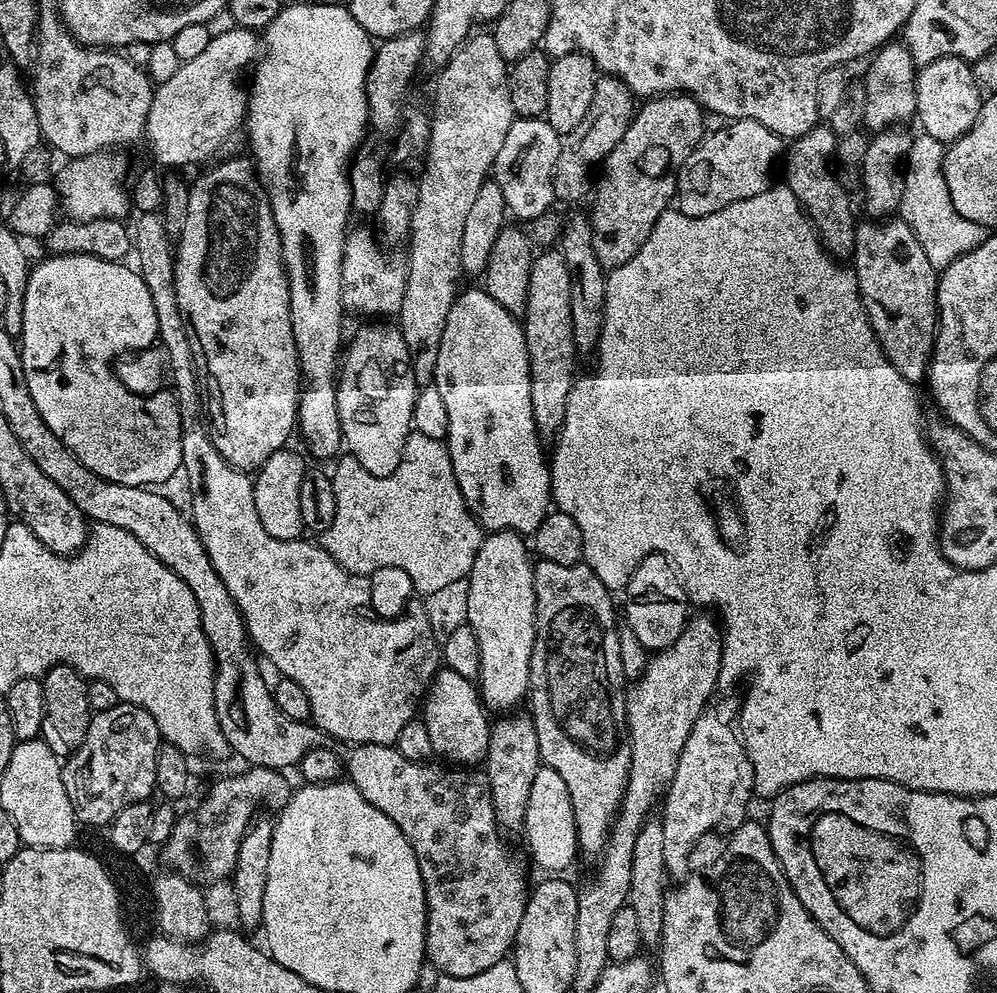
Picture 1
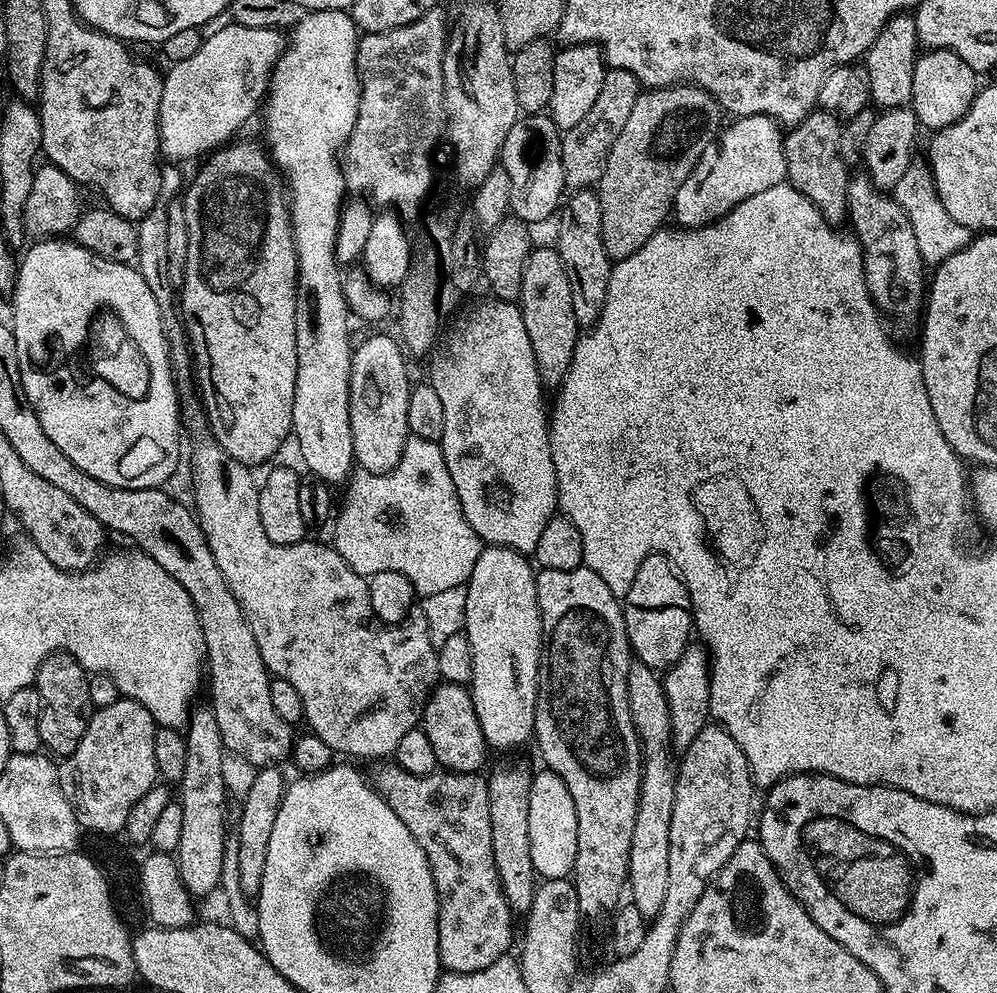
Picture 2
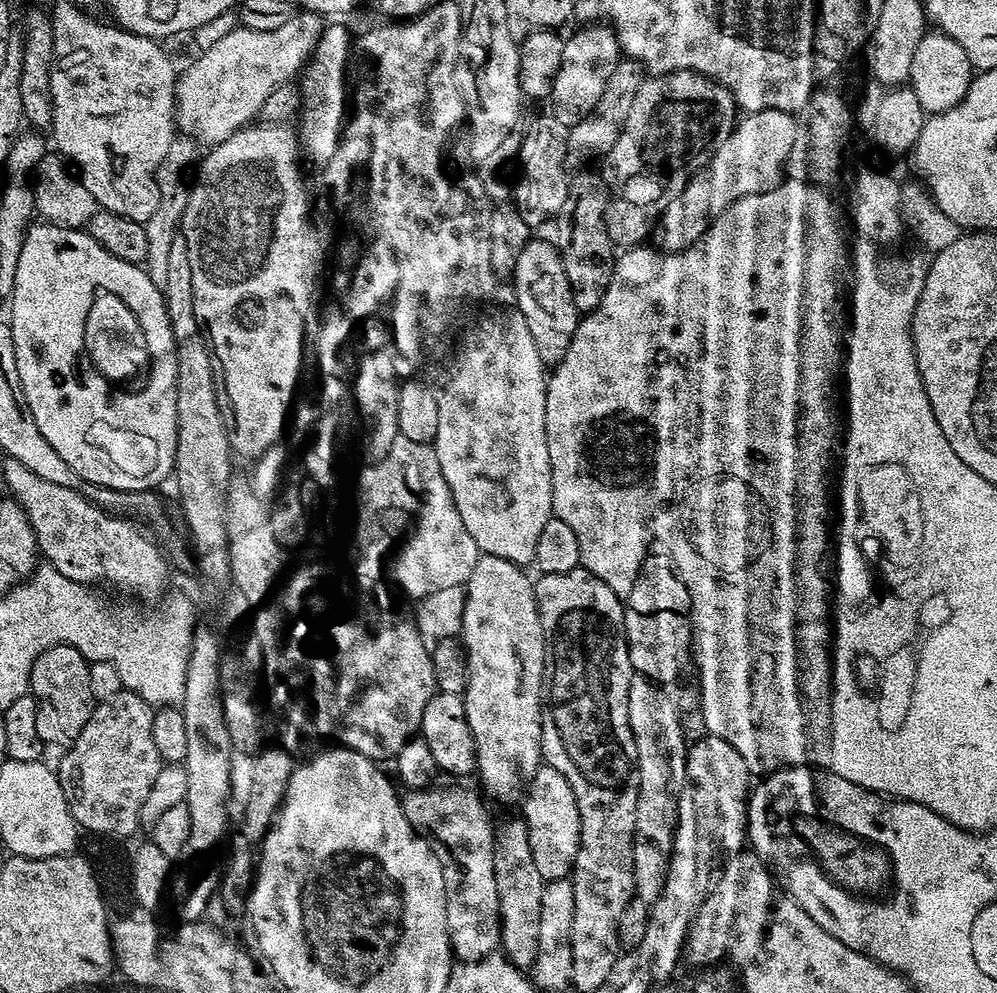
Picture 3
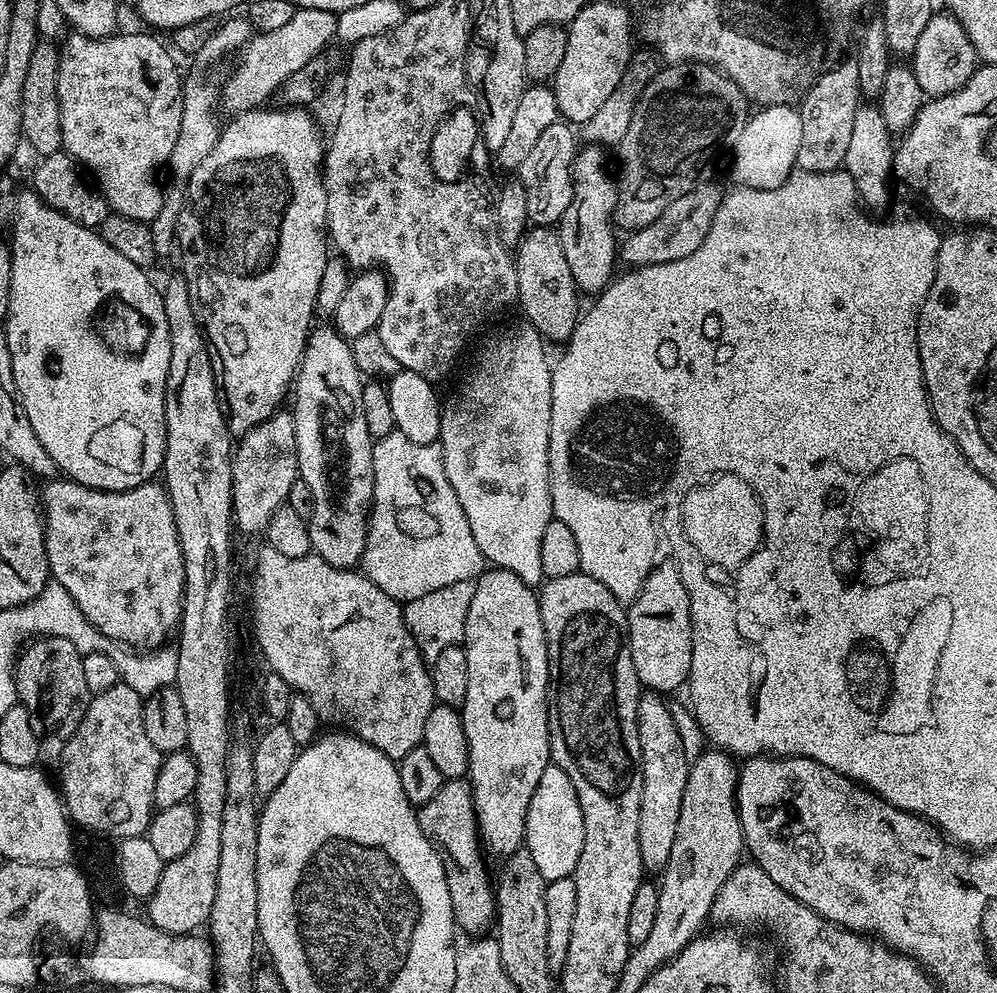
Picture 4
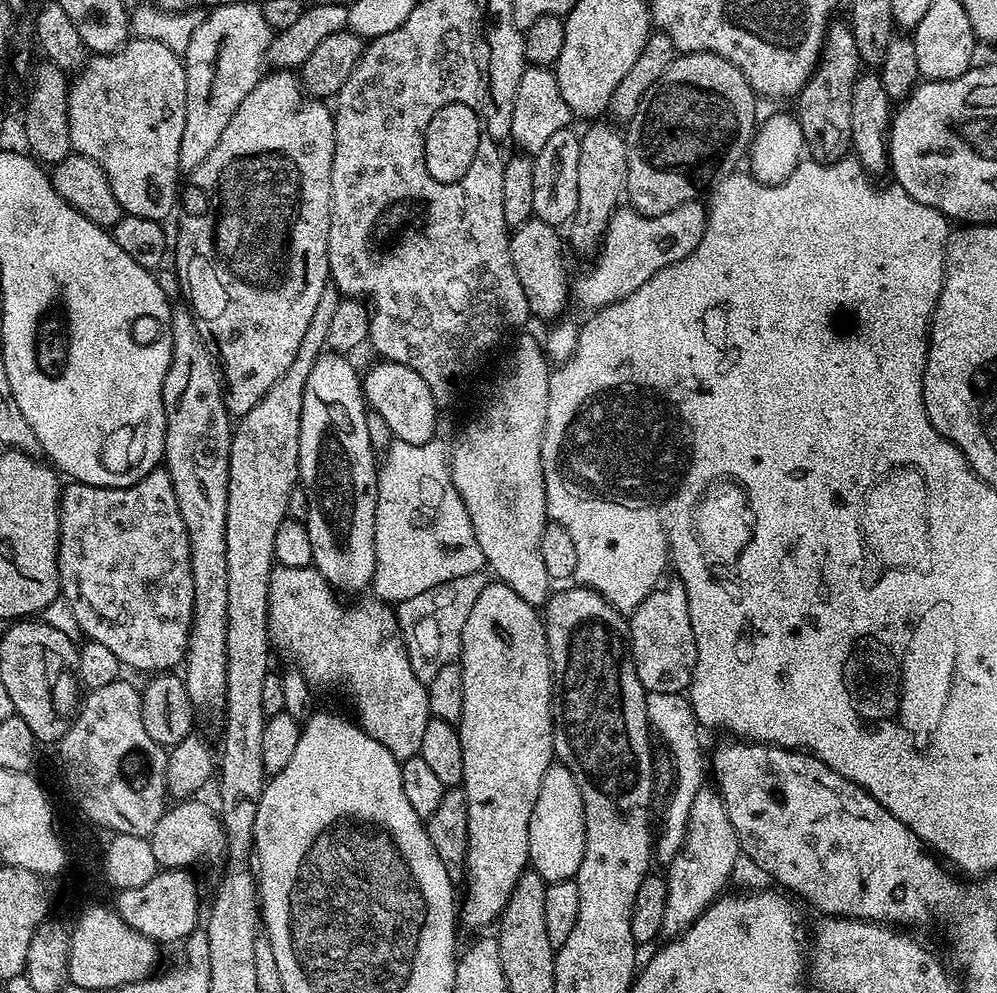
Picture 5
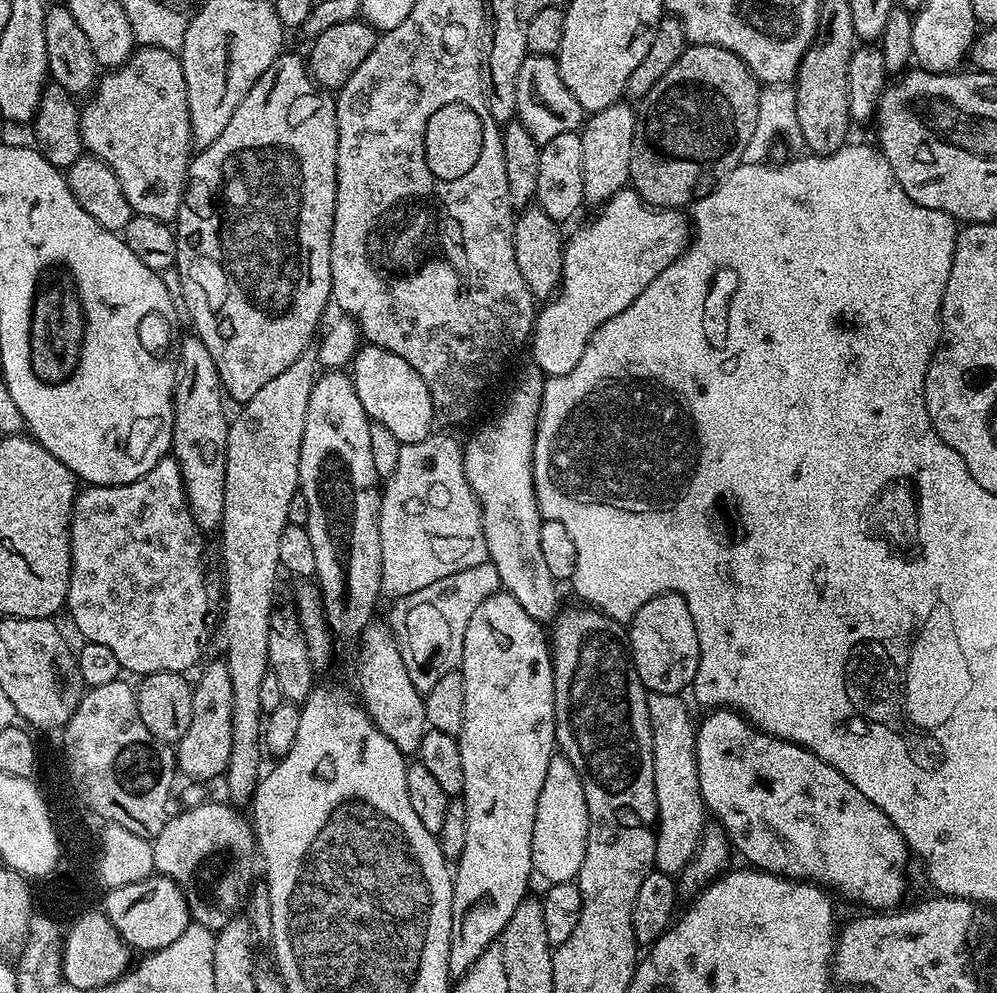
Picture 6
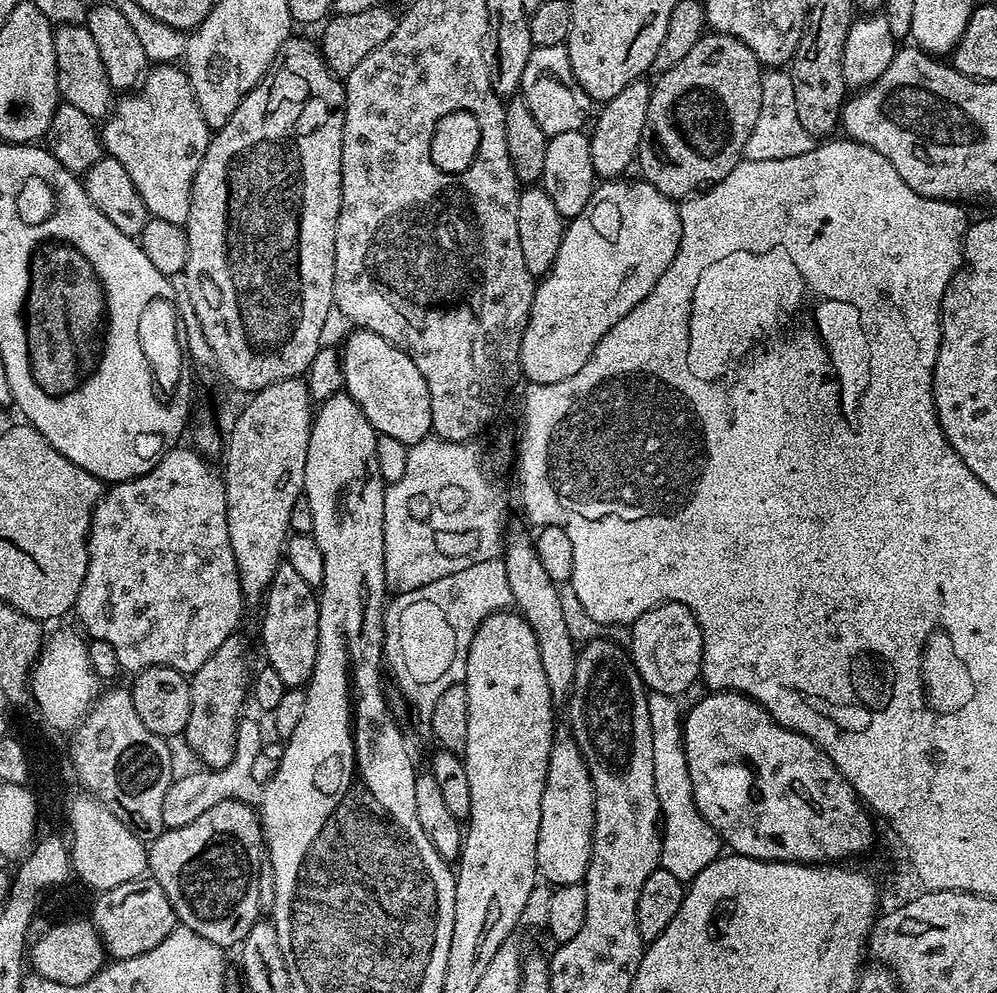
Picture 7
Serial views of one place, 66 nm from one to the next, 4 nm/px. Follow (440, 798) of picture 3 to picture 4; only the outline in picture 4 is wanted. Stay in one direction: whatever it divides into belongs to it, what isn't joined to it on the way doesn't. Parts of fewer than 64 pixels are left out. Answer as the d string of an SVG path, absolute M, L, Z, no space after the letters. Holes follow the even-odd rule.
M467 779L445 780L444 785L430 798L430 802L419 805L416 817L422 834L440 853L442 866L446 870L446 886L450 886L450 902L454 906L456 927L461 933L484 934L493 927L496 919L496 893L494 880L488 877L484 865L480 834L476 830L476 811L472 801L472 785Z

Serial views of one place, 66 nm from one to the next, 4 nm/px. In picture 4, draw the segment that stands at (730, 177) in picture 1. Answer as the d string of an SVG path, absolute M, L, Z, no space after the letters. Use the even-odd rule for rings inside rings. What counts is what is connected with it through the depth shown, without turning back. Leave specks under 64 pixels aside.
M770 104L753 111L748 117L746 126L738 138L736 147L731 149L732 176L735 183L742 188L757 188L758 190L770 190L782 186L796 168L796 155L802 142L802 118L795 107L787 104ZM697 183L682 198L678 198L650 226L637 228L627 233L628 241L621 243L618 248L618 256L625 265L633 269L644 268L647 264L661 264L662 262L678 262L678 258L686 258L686 254L694 254L698 246L710 234L710 226L714 214L718 210L722 199L722 191L716 184Z

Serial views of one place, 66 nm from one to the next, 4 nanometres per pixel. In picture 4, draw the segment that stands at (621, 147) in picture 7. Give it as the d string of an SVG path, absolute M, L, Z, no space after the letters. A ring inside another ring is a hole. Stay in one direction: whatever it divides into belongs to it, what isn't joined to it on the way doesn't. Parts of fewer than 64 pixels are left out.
M588 144L577 151L572 163L570 206L566 206L566 214L558 225L566 266L570 266L570 274L581 293L603 292L612 283L612 270L618 265L618 239L614 231L616 180L613 169L608 169L608 152L607 147L598 144Z

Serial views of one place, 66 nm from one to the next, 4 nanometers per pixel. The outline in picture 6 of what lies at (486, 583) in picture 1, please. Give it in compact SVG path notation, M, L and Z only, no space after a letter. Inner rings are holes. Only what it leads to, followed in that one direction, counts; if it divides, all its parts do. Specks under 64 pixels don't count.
M506 591L495 592L478 610L474 610L470 623L466 625L466 642L462 642L462 658L458 671L466 682L466 719L462 722L462 730L458 737L462 754L462 771L464 772L464 794L462 803L466 810L466 846L460 852L454 864L452 881L452 933L450 934L450 958L448 959L449 977L465 976L482 958L482 954L491 944L497 943L504 934L506 922L518 910L518 902L529 895L528 883L534 880L532 867L532 839L534 838L534 814L538 814L538 794L542 794L542 782L546 782L546 766L550 766L550 758L557 751L556 746L556 711L554 710L554 674L552 673L552 651L546 628L541 621L530 618L526 610Z

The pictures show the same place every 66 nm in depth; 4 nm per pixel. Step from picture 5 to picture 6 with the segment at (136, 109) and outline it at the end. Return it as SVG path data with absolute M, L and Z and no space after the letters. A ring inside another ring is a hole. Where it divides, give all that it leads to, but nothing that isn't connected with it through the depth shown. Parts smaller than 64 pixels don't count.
M137 47L127 64L105 71L99 77L92 98L88 105L83 105L80 114L80 133L85 149L111 166L135 215L175 221L184 200L188 166L194 155L186 78L182 74L179 55L161 48Z

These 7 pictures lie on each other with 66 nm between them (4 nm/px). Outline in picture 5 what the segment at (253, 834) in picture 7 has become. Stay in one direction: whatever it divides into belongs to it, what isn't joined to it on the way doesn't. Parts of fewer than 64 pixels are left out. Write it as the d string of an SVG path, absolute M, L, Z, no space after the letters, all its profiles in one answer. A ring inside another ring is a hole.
M184 798L176 805L165 807L158 826L154 826L150 843L154 858L161 869L191 869L191 864L212 864L215 860L225 859L227 838L224 836L223 822L217 809L211 804L203 804L200 798ZM212 806L212 808L211 808Z

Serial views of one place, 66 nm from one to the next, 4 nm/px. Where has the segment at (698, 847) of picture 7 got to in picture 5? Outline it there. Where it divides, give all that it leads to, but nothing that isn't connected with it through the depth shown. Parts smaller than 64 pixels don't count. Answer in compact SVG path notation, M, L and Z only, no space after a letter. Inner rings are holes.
M684 692L647 693L646 714L648 715L648 723L651 731L654 733L655 739L659 743L660 740L664 743L664 748L668 751L668 760L672 763L672 793L669 794L668 805L664 808L664 821L660 824L660 832L658 828L658 835L654 840L655 859L659 863L661 860L661 865L667 866L671 864L672 859L678 854L678 850L684 845L684 835L686 834L686 826L690 818L690 805L694 803L694 794L698 794L698 790L705 783L704 768L706 772L706 752L704 756L704 748L700 745L702 729L692 709L692 701L688 699Z

